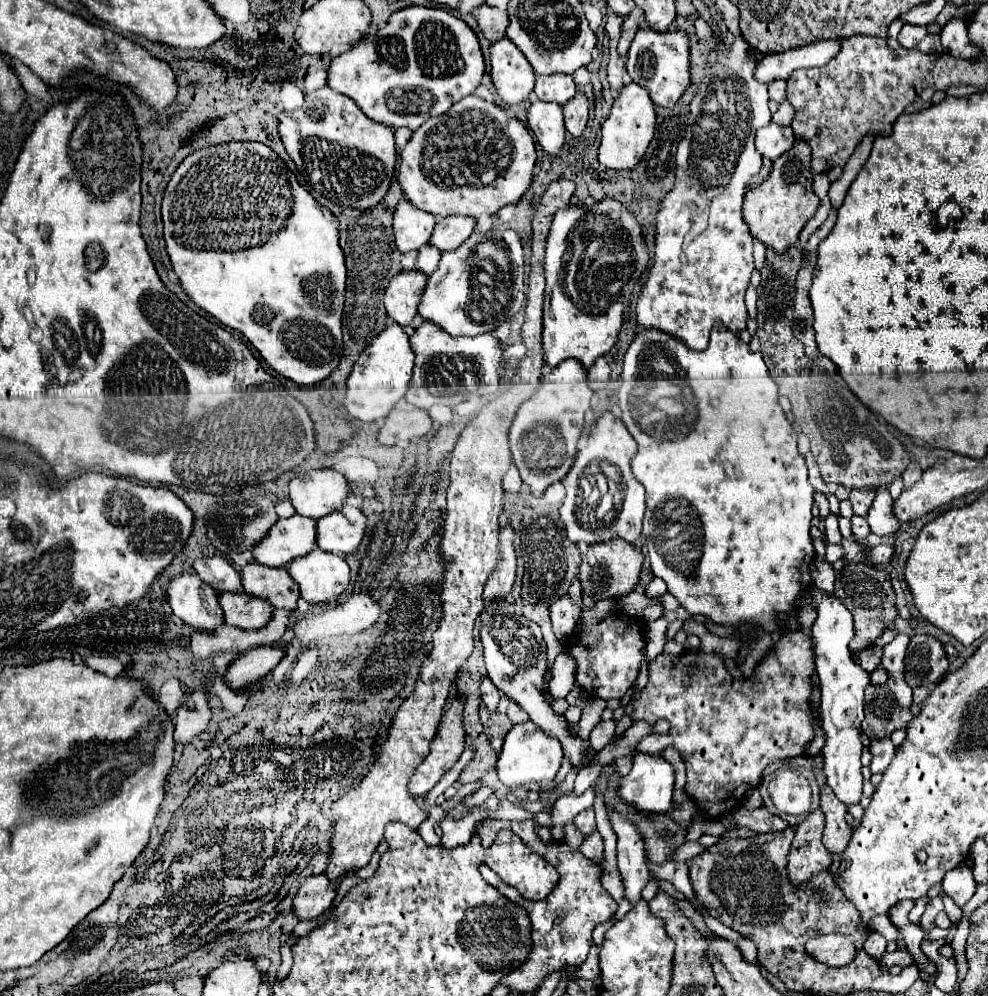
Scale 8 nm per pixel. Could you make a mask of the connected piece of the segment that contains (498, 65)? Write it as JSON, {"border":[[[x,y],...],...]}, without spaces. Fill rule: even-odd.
{"border":[[[509,38],[491,46],[491,78],[497,94],[507,104],[521,104],[535,84],[535,72]]]}

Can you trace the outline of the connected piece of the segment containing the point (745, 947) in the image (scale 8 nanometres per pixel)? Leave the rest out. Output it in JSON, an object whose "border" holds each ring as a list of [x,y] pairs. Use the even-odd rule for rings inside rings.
{"border":[[[745,938],[744,940],[738,942],[739,950],[743,954],[745,960],[751,963],[755,963],[758,956],[757,947],[753,943],[753,941]]]}

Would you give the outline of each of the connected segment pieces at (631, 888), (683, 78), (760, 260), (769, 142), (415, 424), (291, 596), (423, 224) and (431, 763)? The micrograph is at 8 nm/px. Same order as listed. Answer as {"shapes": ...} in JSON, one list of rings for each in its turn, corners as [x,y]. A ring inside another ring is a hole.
{"shapes":[[[[621,814],[609,816],[611,826],[617,834],[617,866],[621,872],[625,898],[631,902],[631,906],[637,906],[641,900],[641,890],[651,880],[645,850],[643,850],[643,838],[637,832],[637,828],[623,818]]],[[[639,28],[627,54],[627,72],[635,84],[649,90],[651,100],[657,106],[673,108],[691,84],[691,60],[689,60],[689,34],[679,28],[667,32],[655,32],[651,28]]],[[[753,238],[753,248],[755,268],[760,271],[766,262],[766,248],[757,240],[757,238]]],[[[771,122],[757,130],[755,146],[765,158],[775,160],[781,154],[785,154],[787,150],[791,150],[793,144],[795,144],[795,134],[793,134],[791,126],[779,126],[779,124]]],[[[397,408],[387,416],[385,426],[379,430],[381,444],[409,442],[431,432],[431,418],[421,408]]],[[[257,562],[243,566],[243,588],[247,594],[271,602],[275,608],[297,608],[299,586],[285,568],[269,568]]],[[[401,198],[393,218],[397,248],[401,252],[413,252],[429,244],[431,234],[435,230],[435,222],[437,220],[433,214],[425,214],[423,210]]],[[[451,700],[445,706],[445,714],[439,726],[435,740],[431,742],[431,752],[423,760],[423,764],[415,770],[409,790],[413,796],[425,796],[461,756],[465,748],[465,730],[461,724],[463,704],[459,700]]]]}

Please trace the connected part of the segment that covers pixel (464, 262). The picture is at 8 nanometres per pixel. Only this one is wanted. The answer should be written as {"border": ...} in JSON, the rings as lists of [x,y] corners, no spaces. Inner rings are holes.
{"border":[[[505,230],[505,234],[475,232],[457,250],[443,252],[437,270],[427,278],[427,286],[419,304],[419,316],[423,320],[435,322],[451,336],[477,336],[483,332],[493,332],[503,322],[511,320],[523,306],[525,300],[525,262],[521,238],[515,230]],[[481,240],[497,242],[501,252],[497,260],[479,256],[477,246]]]}

